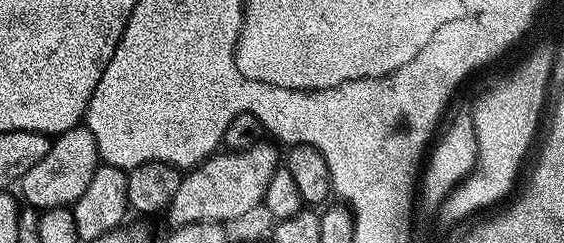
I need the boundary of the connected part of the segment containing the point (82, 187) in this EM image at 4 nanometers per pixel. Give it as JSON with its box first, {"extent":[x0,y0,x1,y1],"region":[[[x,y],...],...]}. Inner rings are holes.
{"extent":[20,124,98,211],"region":[[[85,124],[77,125],[71,131],[58,133],[50,140],[47,155],[43,155],[43,159],[39,159],[39,163],[35,163],[35,167],[31,167],[31,171],[21,177],[20,196],[26,206],[38,211],[72,207],[79,195],[87,191],[87,183],[91,183],[91,175],[95,175],[98,164],[95,135],[91,135]]]}

